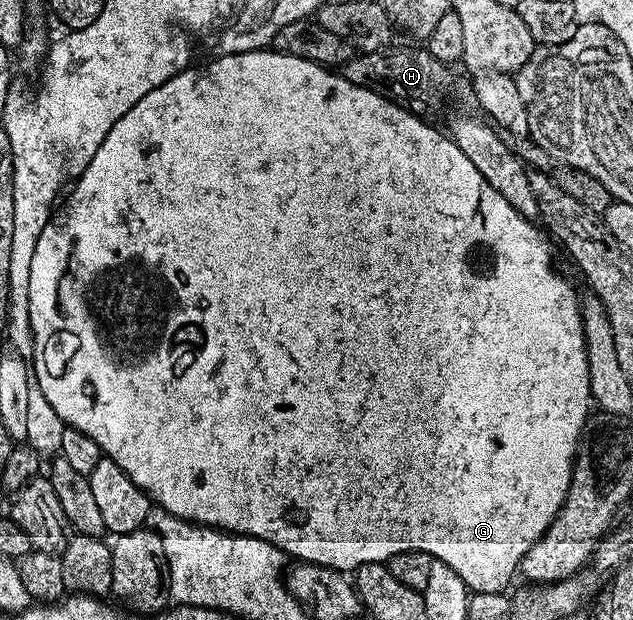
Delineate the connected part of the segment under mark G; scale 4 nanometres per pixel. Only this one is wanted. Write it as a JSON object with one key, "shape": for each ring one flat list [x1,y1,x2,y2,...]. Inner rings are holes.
{"shape":[[264,49,264,50,261,50,261,51,250,51,250,52,249,52,249,53,237,53,237,54,236,54,236,55,219,55,219,56,218,56,218,57,215,57,215,60,213,60,213,61,212,61,212,63,207,63,207,64,205,64,205,65,204,65,204,67,195,67,195,66,196,66,196,65,191,65,191,66,188,66,188,68,187,68,187,70,185,70,185,71,179,71,179,72,178,72,178,73,176,73,176,75,175,75,175,76,173,76,173,77,172,77,172,79,170,79,170,80,169,80,169,81,165,81,165,85,157,85,157,89,153,89,153,93,145,93,145,97,141,97,141,101,137,101,137,105,133,105,133,109,129,109,129,113,125,113,125,117,121,117,121,121,117,121,117,125,113,125,113,129,109,129,109,133,108,133,108,134,107,134,107,136,106,136,106,137,105,137,105,141,101,141,101,149,97,149,97,153,93,153,93,161,89,161,89,162,88,162,88,163,87,163,87,166,86,166,86,167,84,167,84,168,82,168,82,170,80,170,80,171,79,171,79,172,78,172,78,174,79,174,79,180,77,180,77,181,76,181,76,183,75,183,75,188,73,188,73,189,72,189,72,191,71,191,71,196,69,196,69,197,68,197,68,199,67,199,67,200,65,200,65,201,64,201,64,203,63,203,63,208,61,208,61,207,62,207,62,203,61,203,61,206,60,206,60,207,59,207,59,208,58,208,58,210,56,210,56,211,55,211,55,212,54,212,54,214,52,214,52,217,51,217,51,220,50,220,50,221,48,221,48,222,47,222,47,224,46,224,46,225,45,225,45,229,41,229,41,237,37,237,37,249,33,249,33,265,30,265,30,270,29,270,29,295,28,295,28,299,29,299,29,305,28,305,28,309,29,309,29,325,30,325,30,326,31,326,31,331,32,331,32,345,33,345,33,358,34,358,34,357,35,357,35,363,34,363,34,359,33,359,33,379,34,379,34,382,36,382,36,383,38,383,38,384,39,384,39,387,40,387,40,389,41,389,41,393,43,393,43,394,44,394,44,395,45,395,45,399,46,399,46,401,49,401,49,403,50,403,50,405,52,405,52,407,53,407,53,409,55,409,55,410,56,410,56,411,57,411,57,415,58,415,58,416,59,416,59,418,61,418,61,419,63,419,63,421,64,421,64,422,65,422,65,424,66,424,66,426,68,426,68,427,72,427,72,428,73,428,73,429,77,429,77,430,78,430,78,431,80,431,80,432,81,432,81,433,85,433,85,437,93,437,93,441,97,441,97,445,98,445,98,446,99,446,99,449,100,449,100,452,102,452,102,454,103,454,103,455,104,455,104,456,106,456,106,458,109,458,109,459,111,459,111,460,112,460,112,461,114,461,114,463,116,463,116,464,117,464,117,465,121,465,121,469,125,469,125,473,126,473,126,474,127,474,127,475,128,475,128,477,129,477,129,478,131,478,131,480,132,480,132,481,133,481,133,485,137,485,137,486,138,486,138,487,140,487,140,488,141,488,141,489,142,489,142,490,143,490,143,492,145,492,145,494,146,494,146,495,148,495,148,496,149,496,149,497,150,497,150,499,152,499,152,500,153,500,153,501,154,501,154,502,155,502,155,503,156,503,156,504,158,504,158,506,161,506,161,507,163,507,163,508,165,508,165,510,166,510,166,511,167,511,167,512,168,512,168,513,169,513,169,514,171,514,171,515,175,515,175,516,177,516,177,518,178,518,178,519,190,519,190,520,191,520,191,522,192,522,192,523,197,523,197,524,199,524,199,526,201,526,201,527,214,527,214,528,216,528,216,529,218,529,218,530,221,530,221,531,225,531,225,532,228,532,228,533,230,533,230,534,233,534,233,535,252,535,252,536,253,536,253,537,257,537,257,538,258,538,258,539,260,539,260,540,261,540,261,541,269,541,269,542,270,542,270,543,271,543,271,544,273,544,273,545,274,545,274,546,275,546,275,547,279,547,279,548,280,548,280,549,281,549,281,550,283,550,283,554,284,554,284,556,287,556,287,557,290,557,290,558,291,558,291,555,292,555,292,557,293,557,293,558,292,558,292,560,295,560,295,561,302,561,302,562,305,562,305,563,315,563,315,564,317,564,317,566,318,566,318,567,328,567,328,568,329,568,329,569,333,569,333,570,334,570,334,571,341,571,341,572,344,572,344,573,351,573,351,572,354,572,354,570,355,570,355,568,357,568,357,567,360,567,360,566,361,566,361,565,365,565,365,564,366,564,366,563,381,563,381,562,384,562,384,561,386,561,386,560,389,560,389,559,392,559,392,557,394,557,394,555,396,555,396,554,397,554,397,553,409,553,409,552,410,552,410,551,420,551,420,552,421,552,421,553,425,553,425,554,426,554,426,555,429,555,429,556,431,556,431,558,432,558,432,559,440,559,440,560,441,560,441,561,442,561,442,562,443,562,443,563,444,563,444,564,445,564,445,565,449,565,449,569,453,569,453,573,457,573,457,577,461,577,461,581,465,581,465,585,466,585,466,586,467,586,467,589,468,589,468,592,471,592,471,593,482,593,482,592,485,592,485,591,497,591,497,592,500,592,500,593,503,593,503,592,506,592,506,591,507,591,507,590,508,590,508,587,507,587,507,582,509,582,509,581,510,581,510,579,511,579,511,578,513,578,513,577,514,577,514,575,515,575,515,577,516,577,516,575,517,575,517,572,518,572,518,571,519,571,519,570,520,570,520,563,521,563,521,561,522,561,522,559,523,559,523,558,524,558,524,557,525,557,525,555,526,555,526,554,527,554,527,552,529,552,529,549,531,549,531,548,532,548,532,547,533,547,533,545,534,545,534,543,535,543,535,542,536,542,536,541,538,541,538,539,539,539,539,538,540,538,540,537,542,537,542,535,543,535,543,534,544,534,544,533,545,533,545,531,546,531,546,530,547,530,547,529,549,529,549,525,550,525,550,523,551,523,551,522,553,522,553,521,554,521,554,517,555,517,555,515,556,515,556,514,557,514,557,513,558,513,558,511,559,511,559,510,560,510,560,509,561,509,561,507,562,507,562,503,563,503,563,502,564,502,564,501,565,501,565,499,566,499,566,495,567,495,567,490,568,490,568,489,569,489,569,487,570,487,570,481,571,481,571,472,572,472,572,470,573,470,573,468,574,468,574,465,575,465,575,456,576,456,576,454,577,454,577,452,578,452,578,450,579,450,579,445,580,445,580,442,581,442,581,436,582,436,582,435,583,435,583,434,584,434,584,432,583,432,583,433,582,433,582,431,583,431,583,426,585,426,585,425,586,425,586,423,587,423,587,414,589,414,589,413,590,413,590,411,591,411,591,407,592,407,592,408,593,408,593,396,592,396,592,394,591,394,591,386,590,386,590,385,589,385,589,361,588,361,588,360,587,360,587,350,586,350,586,349,585,349,585,333,584,333,584,332,583,332,583,313,582,313,582,310,581,310,581,299,580,299,580,296,578,296,578,297,577,297,577,296,575,296,575,291,574,291,574,289,573,289,573,288,571,288,571,283,570,283,570,281,569,281,569,280,567,280,567,279,562,279,562,277,561,277,561,276,559,276,559,275,558,275,558,273,557,273,557,272,555,272,555,271,554,271,554,269,553,269,553,268,551,268,551,247,552,247,552,248,553,248,553,243,552,243,552,240,551,240,551,239,550,239,550,238,548,238,548,236,547,236,547,235,546,235,546,234,544,234,544,232,543,232,543,231,542,231,542,230,540,230,540,228,539,228,539,227,538,227,538,226,536,226,536,227,537,227,537,228,535,228,535,227,534,227,534,226,535,226,535,225,536,225,536,224,535,224,535,223,534,223,534,222,532,222,532,220,529,220,529,219,527,219,527,218,526,218,526,217,525,217,525,216,523,216,523,215,522,215,522,214,521,214,521,213,517,213,517,209,513,209,513,205,509,205,509,201,505,201,505,197,501,197,501,193,497,193,497,189,493,189,493,185,489,185,489,181,485,181,485,177,481,177,481,173,477,173,477,165,473,165,473,161,469,161,469,157,465,157,465,153,461,153,461,149,460,149,460,148,459,148,459,147,458,147,458,146,457,146,457,145,456,145,456,143,454,143,454,142,453,142,453,140,452,140,452,139,451,139,451,137,450,137,450,134,447,134,447,133,444,133,444,132,443,132,443,135,442,135,442,133,441,133,441,132,439,132,439,131,438,131,438,129,437,129,437,128,435,128,435,127,430,127,430,125,429,125,429,124,427,124,427,123,426,123,426,121,425,121,425,120,423,120,423,117,420,117,420,116,419,116,419,115,418,115,418,114,416,114,416,112,414,112,414,111,409,111,409,110,407,110,407,108,406,108,406,107,404,107,404,106,402,106,402,105,400,105,400,104,398,104,398,103,395,103,395,102,394,102,394,101,393,101,393,100,392,100,392,99,386,99,386,98,385,98,385,97,384,97,384,95,378,95,378,94,377,94,377,93,373,93,373,92,372,92,372,91,370,91,370,90,369,90,369,89,365,89,365,88,364,88,364,87,362,87,362,86,361,86,361,85,353,85,353,81,345,81,345,77,344,77,344,76,343,76,343,74,341,74,341,73,336,73,336,72,335,72,335,71,334,71,334,70,332,70,332,68,329,68,329,67,325,67,325,66,323,66,323,64,321,64,321,63,315,63,315,62,314,62,314,61,313,61,313,60,311,60,311,59,302,59,302,58,301,58,301,57,293,57,293,56,292,56,292,55,286,55,286,54,285,54,285,53,281,53,281,52,280,52,280,51,277,51,277,50,274,50,274,49]]}

